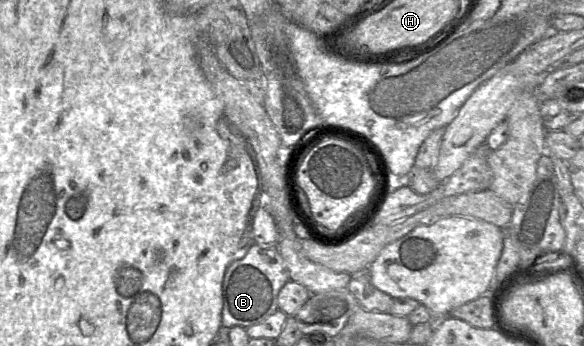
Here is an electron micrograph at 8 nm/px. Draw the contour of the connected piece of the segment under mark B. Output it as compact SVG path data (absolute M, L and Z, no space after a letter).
M254 243L243 258L232 262L225 271L221 325L225 328L248 328L263 322L278 309L278 293L288 281L289 272L277 245L260 246Z

